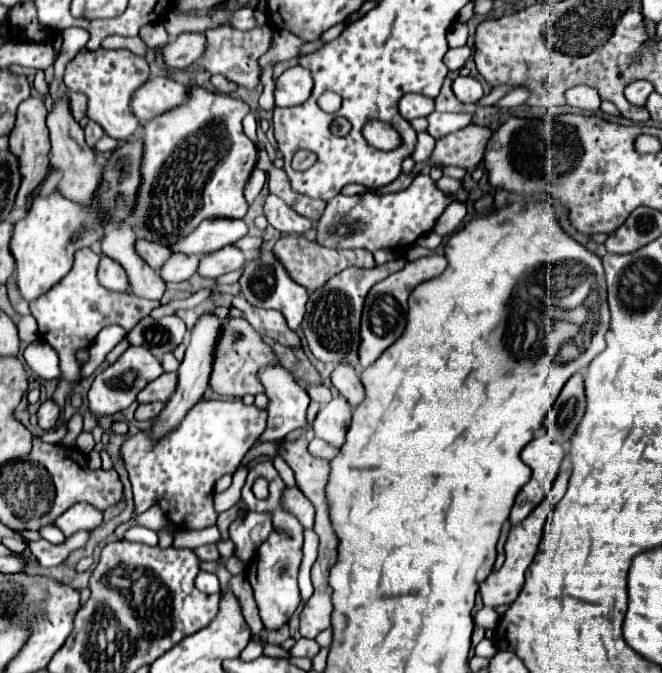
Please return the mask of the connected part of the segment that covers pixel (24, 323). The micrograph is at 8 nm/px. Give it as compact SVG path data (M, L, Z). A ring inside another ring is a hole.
M23 316L23 318L17 322L17 328L19 328L19 338L21 338L23 342L27 342L27 344L39 338L39 336L37 336L37 322L35 322L33 316Z

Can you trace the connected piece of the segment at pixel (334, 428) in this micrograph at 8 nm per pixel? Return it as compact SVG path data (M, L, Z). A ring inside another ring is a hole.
M335 396L329 404L325 404L315 422L315 436L323 438L333 446L343 446L347 428L351 424L351 406L343 396Z

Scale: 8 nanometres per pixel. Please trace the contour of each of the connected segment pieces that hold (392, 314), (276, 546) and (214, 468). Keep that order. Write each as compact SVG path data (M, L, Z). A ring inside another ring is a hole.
M443 254L419 258L415 262L407 262L407 266L385 280L377 282L367 298L365 298L365 308L363 308L363 320L361 320L361 346L359 346L359 366L367 368L373 364L405 330L405 316L407 316L407 298L413 292L415 286L421 282L427 282L447 268L447 258Z
M265 460L265 462L255 464L249 470L247 482L245 482L243 490L241 490L241 500L245 502L249 512L267 512L267 514L271 514L273 528L275 530L283 530L283 534L279 534L275 530L273 530L273 534L269 534L269 538L259 546L257 556L253 558L253 562L245 570L245 578L249 580L249 584L253 586L253 592L255 592L255 600L257 600L257 606L259 606L259 616L263 620L263 626L269 628L269 630L277 630L279 626L283 626L291 618L291 614L295 612L295 608L301 602L299 588L297 588L297 572L299 572L301 556L303 556L303 552L301 552L301 548L303 548L303 526L283 506L285 488L287 486L281 480L279 472L275 470L273 460ZM257 476L265 476L269 480L269 498L267 500L257 500L253 496L253 492L251 492L251 486L253 486Z
M213 400L193 406L181 426L165 436L163 442L151 444L147 440L147 430L131 436L121 450L133 484L133 516L147 512L151 506L159 506L165 516L207 516L207 522L217 522L213 486L217 478L233 474L239 468L249 448L263 434L265 420L267 412L253 404L245 406L241 400Z

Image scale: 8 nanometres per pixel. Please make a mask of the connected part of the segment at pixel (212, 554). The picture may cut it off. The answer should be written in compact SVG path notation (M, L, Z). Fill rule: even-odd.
M209 544L209 546L203 546L203 548L195 548L195 552L199 554L199 558L201 558L203 562L217 562L217 558L219 558L219 554L217 554L217 548L215 548L213 544Z

